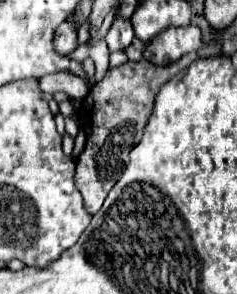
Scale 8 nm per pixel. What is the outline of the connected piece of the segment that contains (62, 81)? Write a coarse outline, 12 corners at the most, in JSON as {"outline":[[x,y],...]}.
{"outline":[[69,72],[39,78],[43,92],[65,92],[83,100],[89,92],[81,78]]}

